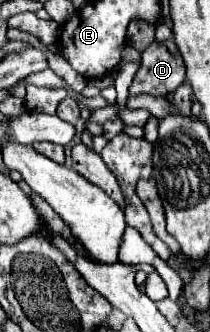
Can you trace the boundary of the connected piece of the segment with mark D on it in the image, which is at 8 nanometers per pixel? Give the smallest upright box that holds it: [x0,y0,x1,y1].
[129,40,185,96]

